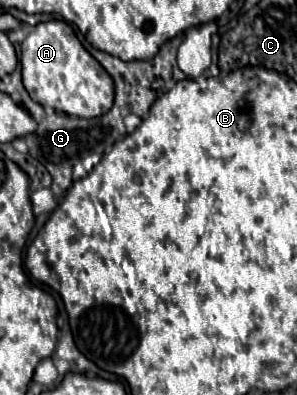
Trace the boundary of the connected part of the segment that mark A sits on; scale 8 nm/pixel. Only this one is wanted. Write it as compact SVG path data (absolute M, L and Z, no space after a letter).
M63 20L41 22L31 30L31 34L21 42L21 66L23 84L29 96L43 106L51 106L79 118L101 116L113 106L115 90L111 76L85 50L73 28Z

